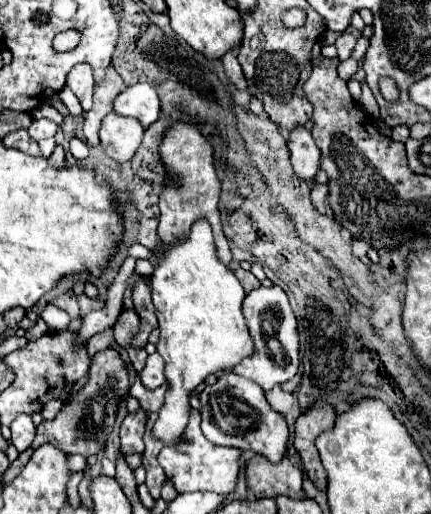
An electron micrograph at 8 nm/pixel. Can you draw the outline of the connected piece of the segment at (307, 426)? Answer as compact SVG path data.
M317 402L315 406L311 406L307 410L307 414L303 412L297 422L295 422L295 448L301 454L301 460L305 464L305 470L309 474L309 480L315 484L317 490L325 490L327 488L327 472L319 460L319 452L315 448L315 438L327 430L331 430L335 426L335 410L325 404L325 402Z

